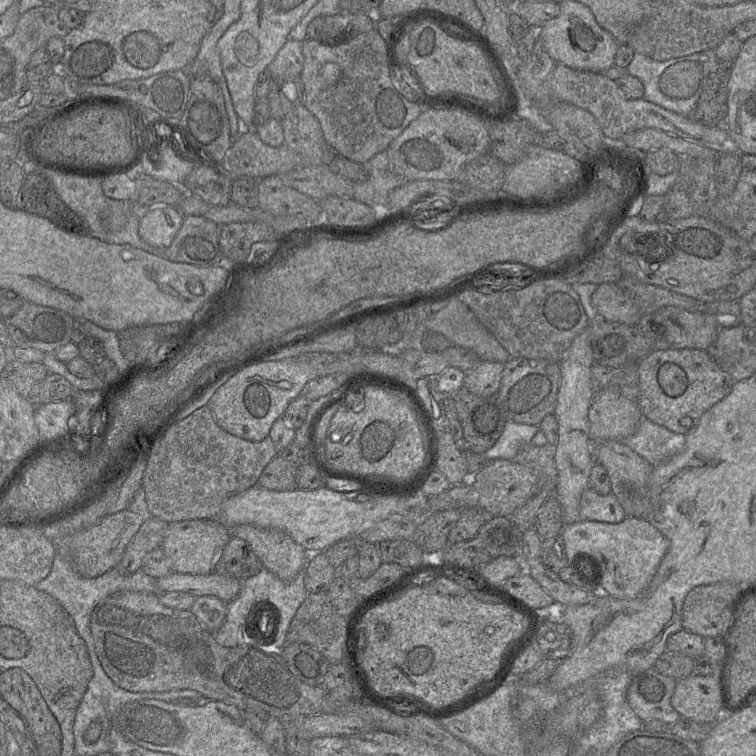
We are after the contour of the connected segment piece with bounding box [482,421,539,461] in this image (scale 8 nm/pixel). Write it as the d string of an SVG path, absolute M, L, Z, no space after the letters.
M507 421L494 446L482 455L487 461L496 459L514 460L519 449L531 443L539 426Z

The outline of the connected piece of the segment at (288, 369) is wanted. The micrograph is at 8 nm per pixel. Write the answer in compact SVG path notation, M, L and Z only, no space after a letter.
M307 356L278 361L262 361L242 369L219 387L208 402L218 426L226 432L252 442L269 436L275 421L284 415L289 403L301 395L305 385L317 378L306 362Z

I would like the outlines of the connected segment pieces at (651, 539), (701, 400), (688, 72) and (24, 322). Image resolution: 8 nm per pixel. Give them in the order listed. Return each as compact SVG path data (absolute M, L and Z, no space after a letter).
M626 517L620 523L580 519L565 524L562 532L569 564L584 567L589 578L604 594L617 599L633 599L646 591L669 548L669 540L645 519Z
M685 348L652 350L637 362L639 372L638 406L641 414L651 422L671 432L687 434L693 432L701 416L721 401L732 390L735 381L725 373L705 350Z
M705 50L688 56L656 61L650 57L634 52L628 74L638 77L644 86L644 99L686 117L692 117L703 89L711 73L719 67L719 60L714 50Z
M24 301L21 308L6 319L4 324L16 346L34 348L44 353L53 353L59 347L71 341L74 322L75 318L61 310Z

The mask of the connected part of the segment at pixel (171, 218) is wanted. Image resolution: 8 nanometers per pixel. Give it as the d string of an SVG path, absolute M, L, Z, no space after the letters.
M156 206L142 212L138 233L147 244L168 248L181 228L184 215L175 206Z

